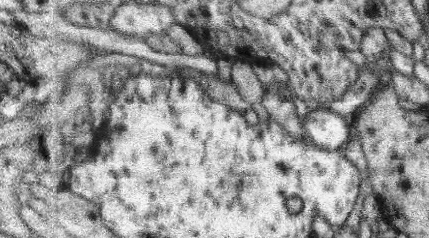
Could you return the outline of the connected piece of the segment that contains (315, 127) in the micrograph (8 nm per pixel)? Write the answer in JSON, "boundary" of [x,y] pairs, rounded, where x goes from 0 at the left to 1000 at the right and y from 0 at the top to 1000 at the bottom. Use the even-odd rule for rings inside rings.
{"boundary":[[[776,458],[720,462],[704,534],[737,613],[776,639],[800,630],[823,563],[804,479],[790,479]]]}

